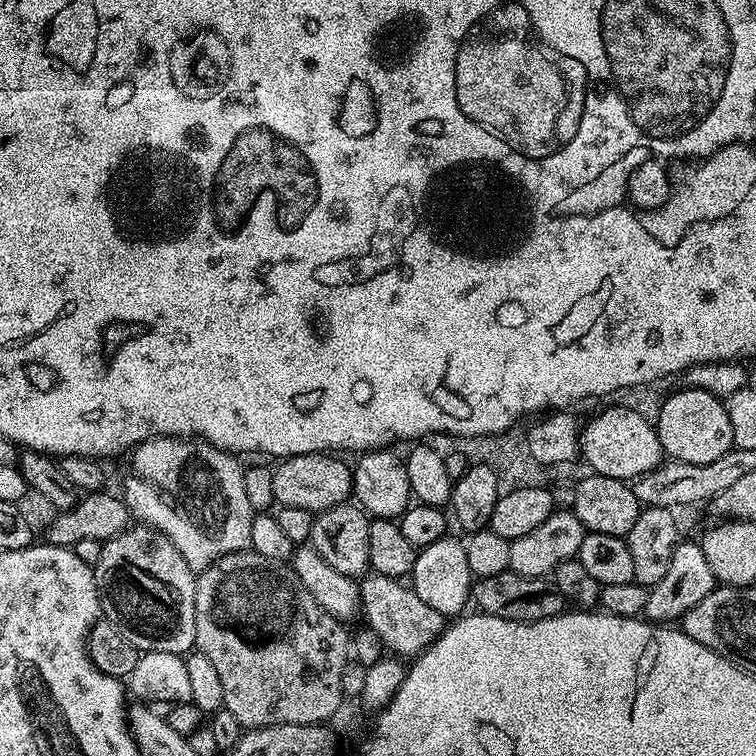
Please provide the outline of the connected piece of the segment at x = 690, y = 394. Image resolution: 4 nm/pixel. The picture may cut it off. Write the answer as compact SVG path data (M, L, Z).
M680 388L675 391L665 398L660 413L654 416L654 427L664 456L670 460L694 462L695 464L705 464L722 458L722 454L726 454L734 446L734 430L730 430L730 418L725 401L706 390L697 388Z

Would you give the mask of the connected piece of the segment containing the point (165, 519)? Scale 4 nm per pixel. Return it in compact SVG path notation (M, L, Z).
M157 436L149 438L131 449L128 469L124 472L124 492L122 499L128 505L128 511L137 521L149 528L157 528L178 546L178 554L186 558L193 570L208 567L219 556L231 552L245 551L250 545L250 522L254 510L246 499L246 489L242 486L244 468L233 453L223 448L201 442L196 438L177 438Z

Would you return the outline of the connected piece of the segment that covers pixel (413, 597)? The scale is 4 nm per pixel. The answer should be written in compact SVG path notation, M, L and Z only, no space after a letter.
M368 574L359 581L360 612L363 623L382 638L385 649L393 656L415 658L436 640L446 627L446 616L418 598L413 587L403 579Z

